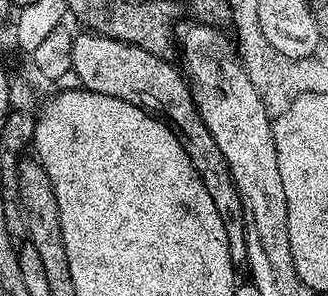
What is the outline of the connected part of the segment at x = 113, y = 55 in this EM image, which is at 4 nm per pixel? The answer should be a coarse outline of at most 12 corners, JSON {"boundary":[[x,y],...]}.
{"boundary":[[79,32],[71,66],[89,92],[169,124],[245,265],[242,203],[187,81],[135,44]]}

